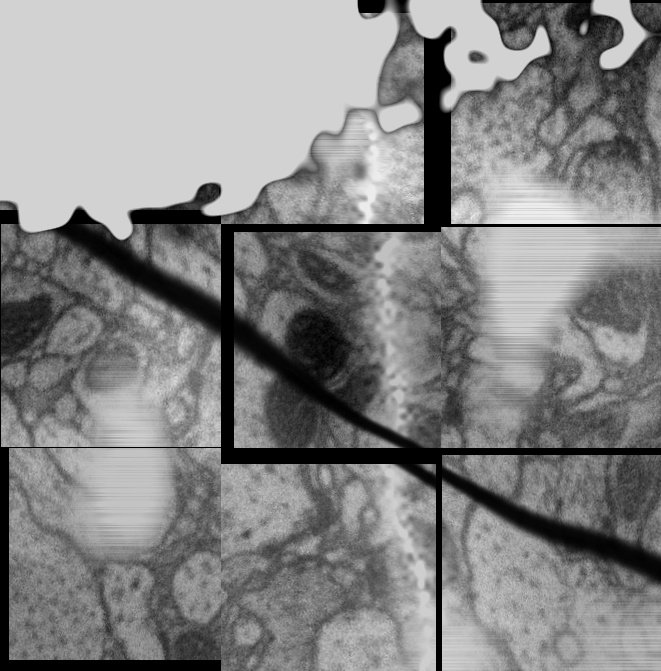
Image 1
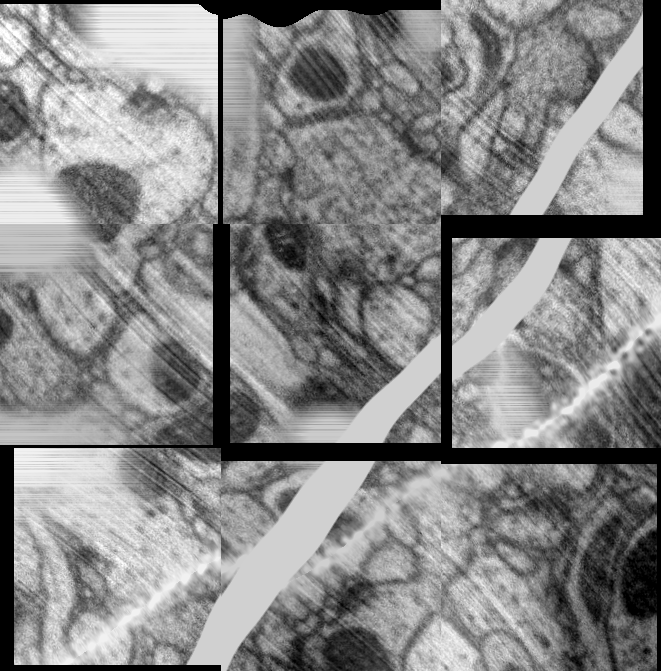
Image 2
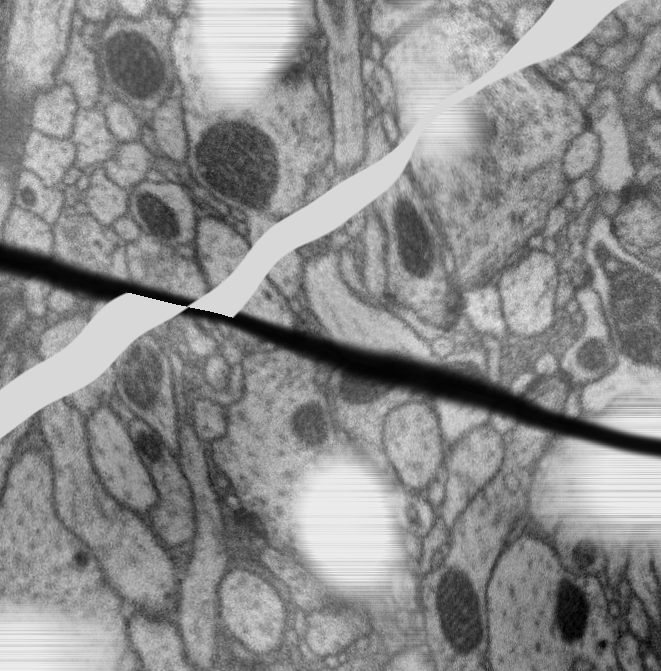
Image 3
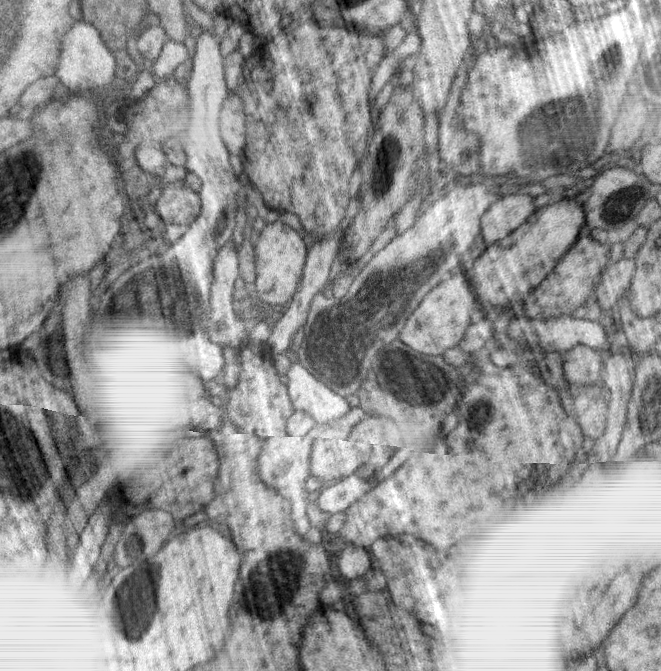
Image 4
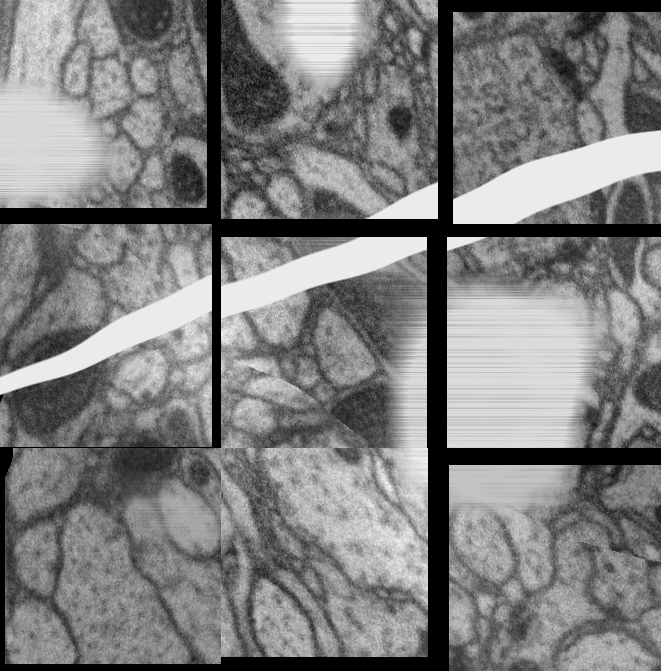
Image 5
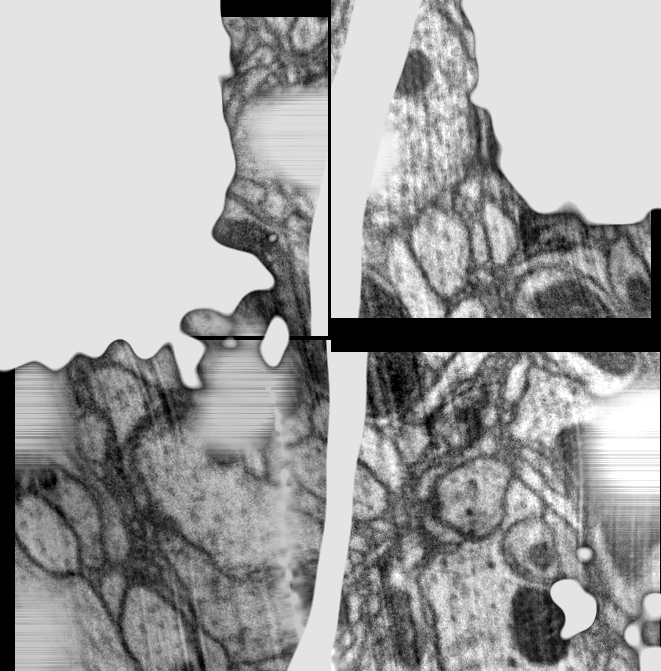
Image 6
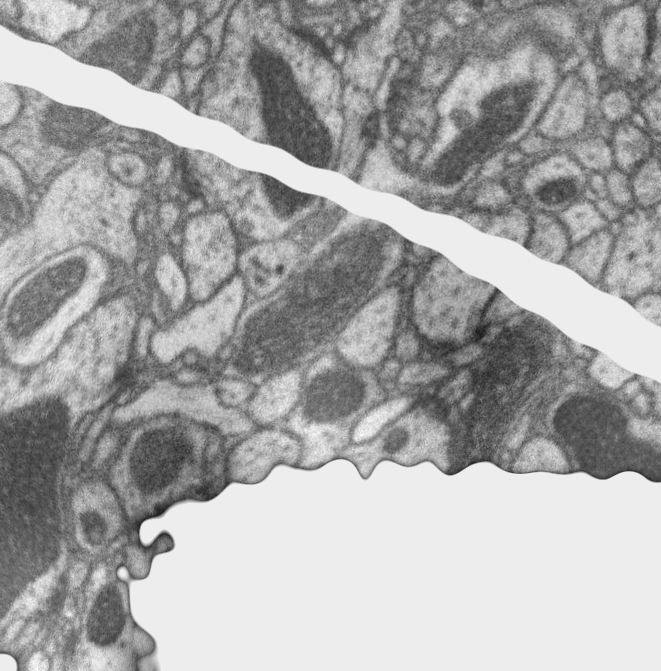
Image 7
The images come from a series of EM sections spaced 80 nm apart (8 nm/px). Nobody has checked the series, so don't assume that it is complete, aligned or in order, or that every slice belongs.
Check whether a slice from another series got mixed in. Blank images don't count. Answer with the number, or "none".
none

